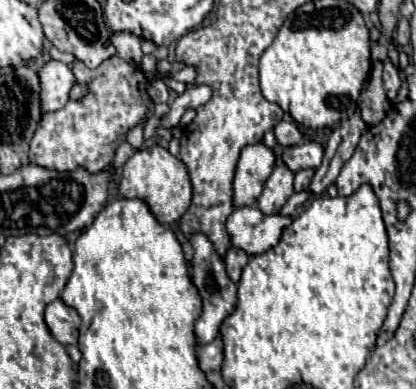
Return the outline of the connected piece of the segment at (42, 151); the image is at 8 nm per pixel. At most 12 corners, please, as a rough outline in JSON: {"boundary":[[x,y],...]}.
{"boundary":[[76,60],[80,100],[42,116],[30,162],[100,174],[144,122],[148,78]]}

